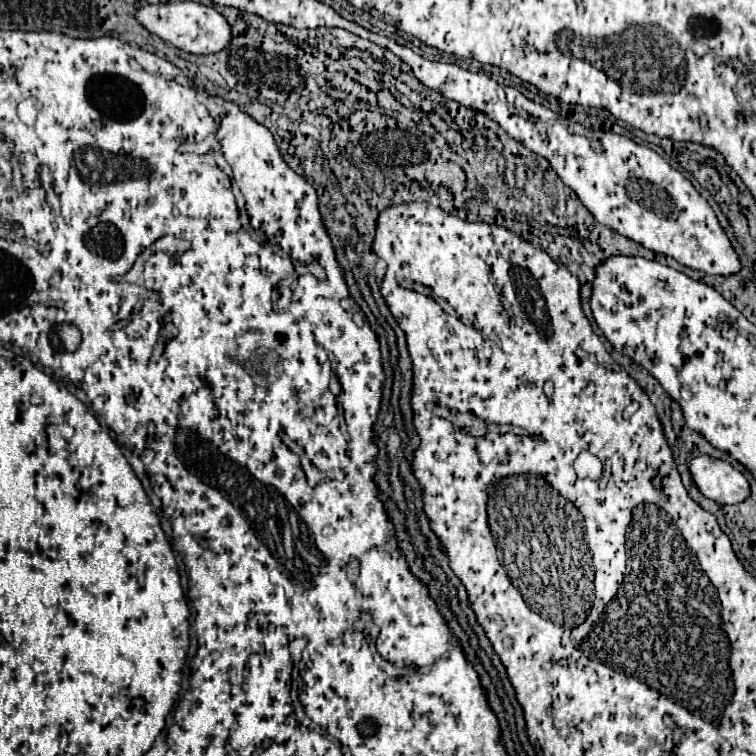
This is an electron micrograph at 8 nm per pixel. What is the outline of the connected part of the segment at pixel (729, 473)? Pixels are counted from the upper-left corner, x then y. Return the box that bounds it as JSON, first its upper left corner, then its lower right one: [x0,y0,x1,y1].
[689,455,749,505]

